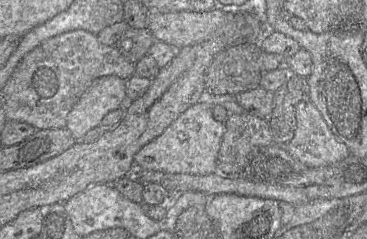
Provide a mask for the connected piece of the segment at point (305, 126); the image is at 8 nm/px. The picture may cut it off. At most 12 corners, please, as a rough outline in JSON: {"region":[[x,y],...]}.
{"region":[[312,102],[285,149],[311,168],[350,155]]}

